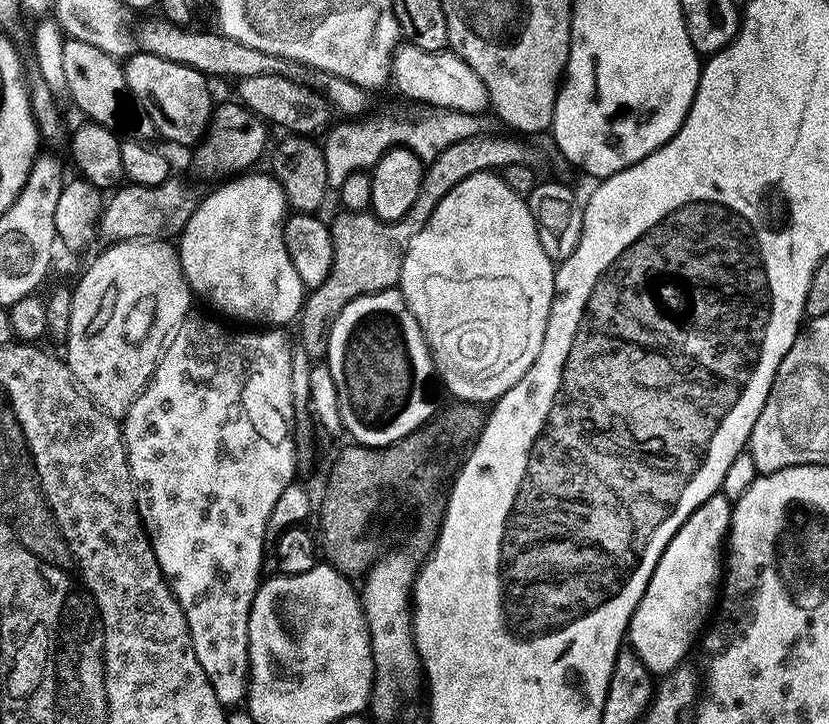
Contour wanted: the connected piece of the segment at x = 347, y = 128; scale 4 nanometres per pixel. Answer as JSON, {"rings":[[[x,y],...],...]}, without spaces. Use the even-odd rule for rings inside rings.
{"rings":[[[433,109],[425,113],[416,118],[402,118],[392,114],[369,115],[341,121],[342,124],[336,127],[333,125],[325,135],[326,142],[322,144],[329,187],[339,188],[350,174],[369,171],[393,147],[406,147],[427,164],[454,142],[479,135],[483,131],[483,119],[473,113],[448,109]]]}

